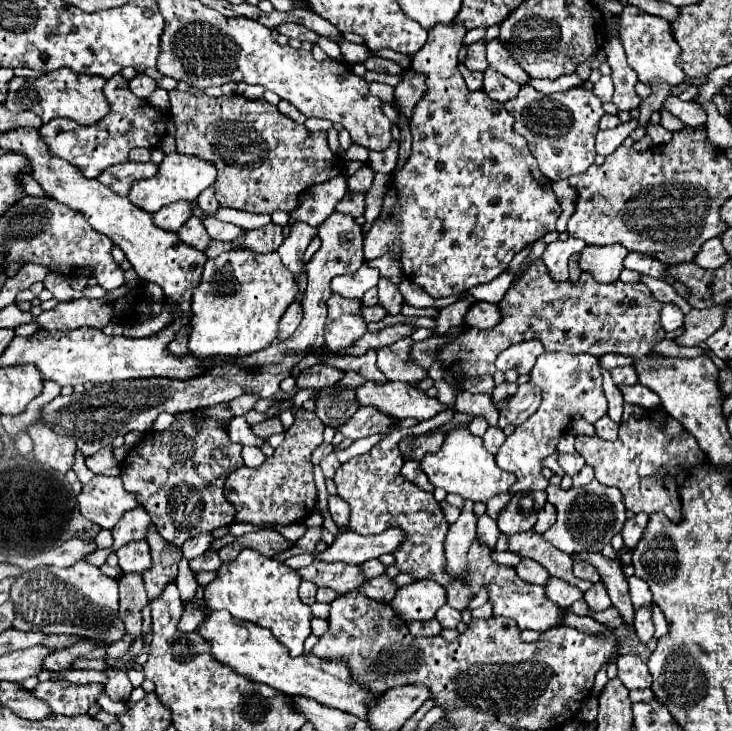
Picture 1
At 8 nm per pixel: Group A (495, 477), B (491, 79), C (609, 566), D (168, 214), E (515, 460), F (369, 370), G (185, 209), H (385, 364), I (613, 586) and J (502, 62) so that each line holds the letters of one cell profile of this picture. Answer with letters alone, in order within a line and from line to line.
A
B
C I
D G
E
F
H
J

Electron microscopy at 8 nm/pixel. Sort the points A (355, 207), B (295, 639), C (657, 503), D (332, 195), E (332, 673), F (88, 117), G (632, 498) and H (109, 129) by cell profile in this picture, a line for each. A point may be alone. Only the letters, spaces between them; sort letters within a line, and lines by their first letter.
A
B
C G
D
E
F
H

